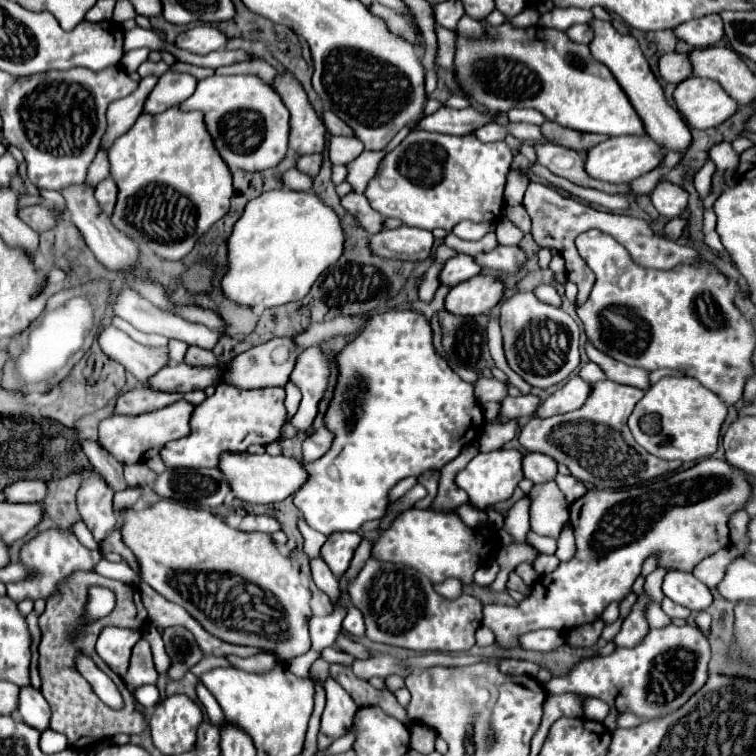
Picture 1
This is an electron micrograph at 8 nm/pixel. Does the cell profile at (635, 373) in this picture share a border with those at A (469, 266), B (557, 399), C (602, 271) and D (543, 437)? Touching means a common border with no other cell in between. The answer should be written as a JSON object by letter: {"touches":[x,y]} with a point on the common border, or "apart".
{"A":"apart","B":"apart","C":{"touches":[616,359]},"D":{"touches":[625,384]}}

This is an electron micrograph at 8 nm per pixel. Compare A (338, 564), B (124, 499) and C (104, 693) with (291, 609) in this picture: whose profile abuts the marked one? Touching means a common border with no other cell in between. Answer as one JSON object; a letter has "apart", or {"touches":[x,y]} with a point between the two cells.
{"A":"apart","B":{"touches":[126,509]},"C":"apart"}

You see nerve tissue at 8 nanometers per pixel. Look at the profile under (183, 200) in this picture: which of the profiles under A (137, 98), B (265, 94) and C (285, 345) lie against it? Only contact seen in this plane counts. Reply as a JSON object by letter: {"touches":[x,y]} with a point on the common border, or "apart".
{"A":{"touches":[126,131]},"B":{"touches":[209,135]},"C":"apart"}

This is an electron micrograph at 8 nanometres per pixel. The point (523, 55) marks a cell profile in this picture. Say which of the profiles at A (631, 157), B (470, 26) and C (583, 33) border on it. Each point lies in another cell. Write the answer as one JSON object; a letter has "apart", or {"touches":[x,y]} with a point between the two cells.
{"A":{"touches":[626,134]},"B":{"touches":[474,38]},"C":{"touches":[573,40]}}

